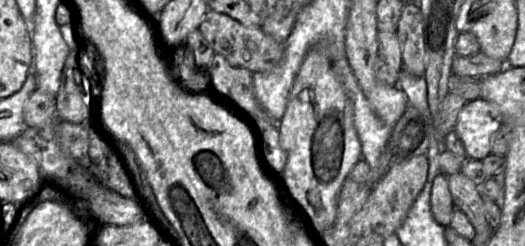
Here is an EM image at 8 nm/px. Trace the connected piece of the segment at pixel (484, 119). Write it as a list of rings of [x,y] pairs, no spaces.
[[[484,98],[464,105],[455,130],[464,144],[468,159],[483,160],[492,154],[492,143],[501,125],[499,109]]]

